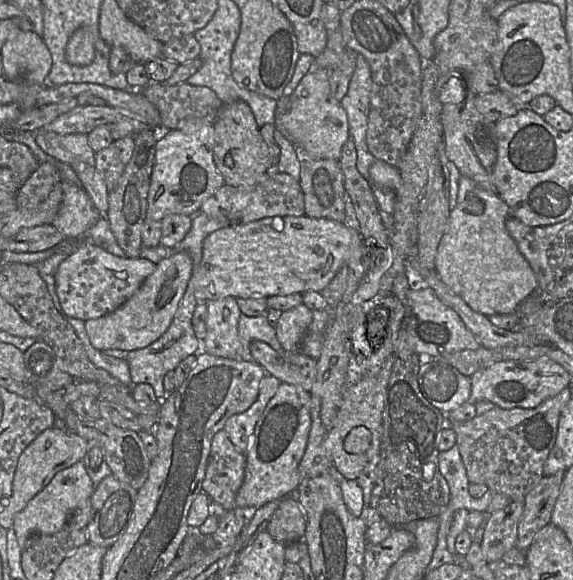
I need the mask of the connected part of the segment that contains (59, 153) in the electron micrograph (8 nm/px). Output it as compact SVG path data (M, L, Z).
M43 129L36 131L37 145L57 161L71 164L82 161L95 167L95 152L91 148L87 134L59 134Z

